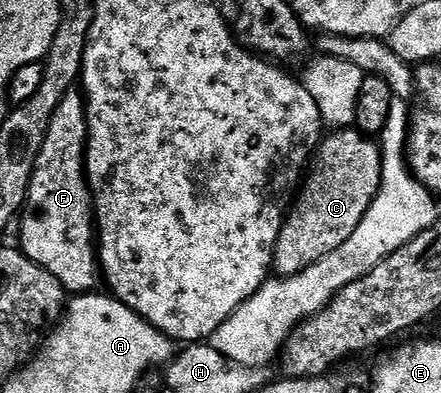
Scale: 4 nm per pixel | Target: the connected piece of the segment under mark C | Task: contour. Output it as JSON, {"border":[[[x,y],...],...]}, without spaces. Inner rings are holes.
{"border":[[[357,129],[331,130],[319,142],[308,167],[308,174],[289,208],[280,237],[274,246],[274,262],[272,271],[279,278],[286,278],[316,265],[320,257],[328,257],[352,233],[356,233],[356,225],[364,221],[364,213],[368,213],[370,202],[376,197],[376,193],[382,184],[382,148],[371,136],[362,134]]]}

